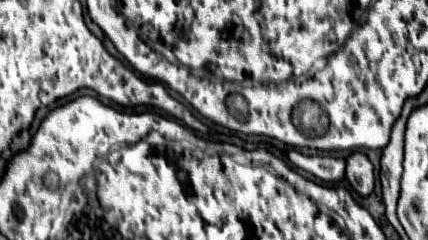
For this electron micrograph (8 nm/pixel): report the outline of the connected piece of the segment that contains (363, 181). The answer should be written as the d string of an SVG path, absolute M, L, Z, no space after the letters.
M363 153L349 155L349 159L347 159L347 181L363 197L367 197L373 191L375 169L373 169L371 161L367 159L367 155L363 155Z

